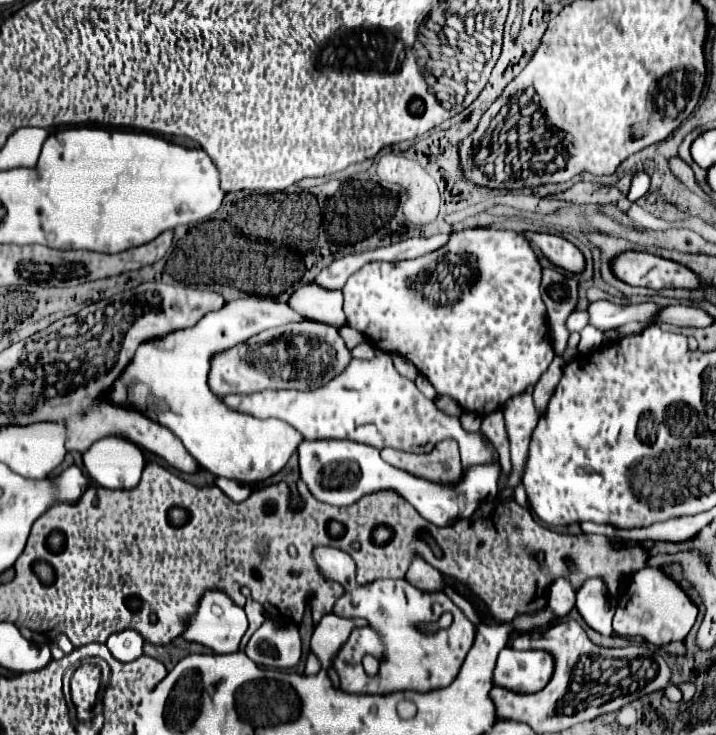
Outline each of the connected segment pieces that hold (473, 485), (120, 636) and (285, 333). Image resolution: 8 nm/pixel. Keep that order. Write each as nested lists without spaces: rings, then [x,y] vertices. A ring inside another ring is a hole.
[[[303,440],[301,446],[297,448],[297,454],[299,454],[301,480],[307,484],[309,492],[317,500],[331,506],[351,506],[365,494],[377,490],[393,490],[395,494],[405,498],[411,506],[415,506],[417,512],[435,526],[451,526],[459,518],[471,518],[487,496],[489,500],[493,500],[495,494],[499,492],[497,490],[497,476],[501,470],[499,464],[473,466],[473,470],[469,470],[457,486],[443,486],[417,478],[409,472],[403,472],[383,462],[383,458],[373,446],[357,444],[351,440]]]
[[[135,630],[117,632],[117,660],[119,662],[133,662],[143,654],[143,640],[141,634]]]
[[[303,322],[303,324],[289,324],[277,330],[267,330],[263,334],[257,334],[249,338],[249,342],[235,346],[223,354],[217,354],[211,362],[211,374],[209,374],[209,388],[215,394],[253,394],[263,390],[317,390],[335,374],[341,374],[345,366],[353,360],[351,350],[345,346],[339,332],[331,326],[319,324],[319,322]],[[285,340],[291,340],[289,350],[285,350]]]

